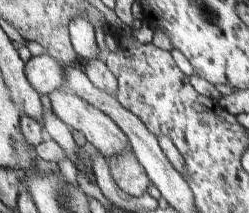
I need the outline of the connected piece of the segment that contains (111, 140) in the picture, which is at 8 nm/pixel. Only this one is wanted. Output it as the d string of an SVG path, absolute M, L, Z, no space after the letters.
M64 86L48 94L55 116L71 130L78 130L96 150L108 159L129 144L124 132L102 110L84 102L78 96L70 96Z

